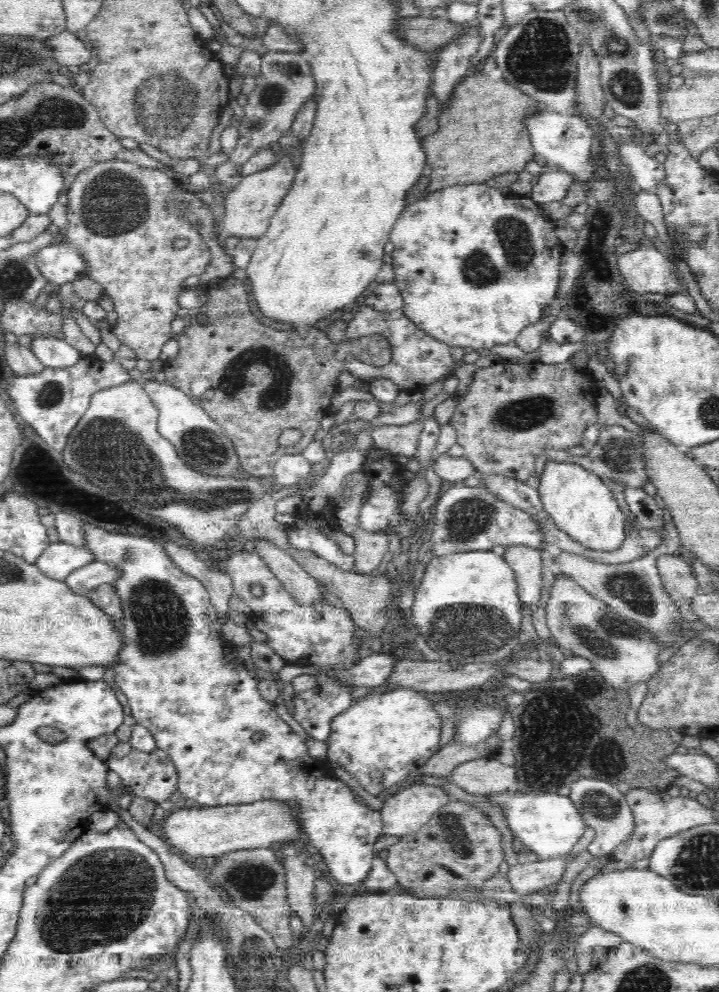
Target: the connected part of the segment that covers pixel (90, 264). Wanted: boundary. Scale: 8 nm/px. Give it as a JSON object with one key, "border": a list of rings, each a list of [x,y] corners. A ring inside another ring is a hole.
{"border":[[[116,158],[96,162],[94,166],[82,170],[82,172],[76,175],[70,188],[67,190],[68,203],[66,204],[66,214],[68,226],[66,228],[66,234],[64,234],[63,242],[68,243],[70,247],[76,247],[76,249],[80,251],[80,256],[85,260],[87,268],[85,276],[98,282],[98,284],[102,286],[103,294],[110,296],[113,310],[115,310],[118,315],[116,324],[111,327],[114,334],[118,337],[118,340],[120,340],[121,344],[125,344],[134,349],[137,354],[137,359],[146,359],[150,362],[158,359],[162,346],[174,335],[172,329],[170,329],[170,323],[176,318],[175,313],[180,308],[178,295],[186,289],[183,285],[184,280],[188,278],[188,276],[199,276],[199,274],[202,274],[204,270],[206,270],[211,257],[209,247],[203,242],[203,238],[195,226],[196,224],[188,221],[184,215],[180,215],[180,213],[175,213],[166,208],[166,202],[170,200],[170,194],[174,194],[174,190],[176,190],[177,187],[177,184],[175,184],[172,178],[168,177],[168,175],[160,169],[144,168],[143,166],[138,166],[136,163]],[[176,238],[186,238],[186,240],[189,240],[189,244],[184,246],[184,248],[176,248],[173,244]]]}

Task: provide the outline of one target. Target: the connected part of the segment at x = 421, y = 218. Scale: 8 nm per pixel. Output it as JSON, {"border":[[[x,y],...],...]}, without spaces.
{"border":[[[468,183],[467,185],[444,187],[439,191],[428,193],[415,203],[408,204],[400,213],[389,234],[389,242],[394,245],[394,251],[391,255],[391,264],[395,272],[393,281],[400,289],[403,298],[403,311],[420,330],[440,339],[451,347],[460,346],[460,348],[466,350],[473,349],[476,351],[478,348],[490,349],[495,344],[508,344],[514,341],[524,328],[538,322],[543,317],[546,304],[550,304],[556,298],[561,279],[561,258],[565,249],[556,237],[555,227],[555,222],[544,219],[541,207],[528,196],[511,198],[507,194],[502,194],[497,188],[486,185],[486,183]]]}

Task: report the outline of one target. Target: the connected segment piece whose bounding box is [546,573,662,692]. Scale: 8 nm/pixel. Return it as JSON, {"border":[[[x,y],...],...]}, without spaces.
{"border":[[[556,573],[547,602],[546,619],[552,636],[551,647],[566,648],[593,662],[593,669],[617,692],[628,692],[634,684],[647,683],[660,672],[658,654],[662,652],[662,645],[654,640],[654,633],[646,631],[636,621],[616,614],[606,603],[580,587],[571,576]]]}

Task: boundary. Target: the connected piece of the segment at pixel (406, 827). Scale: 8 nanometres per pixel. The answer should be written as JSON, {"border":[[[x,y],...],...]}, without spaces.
{"border":[[[412,781],[386,800],[379,810],[383,834],[403,837],[415,833],[448,802],[450,798],[440,786]]]}

